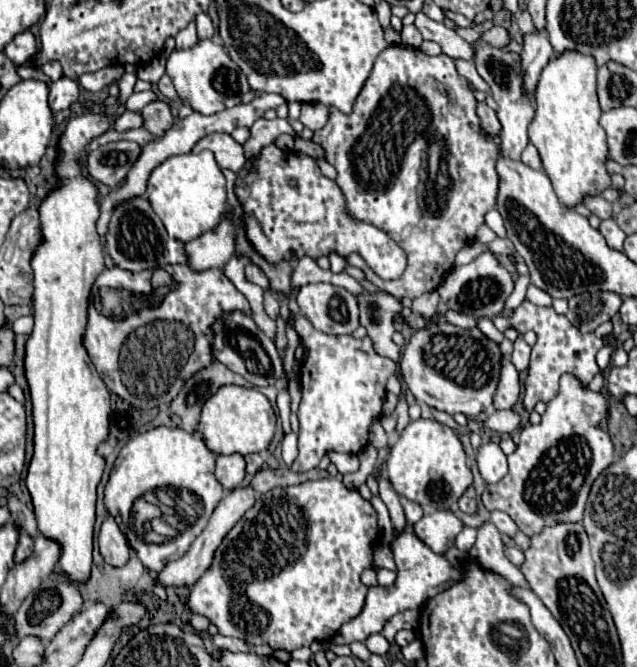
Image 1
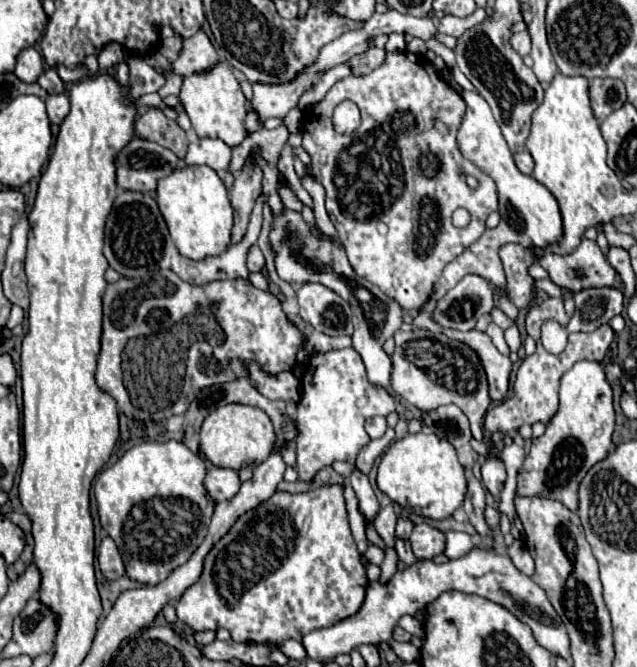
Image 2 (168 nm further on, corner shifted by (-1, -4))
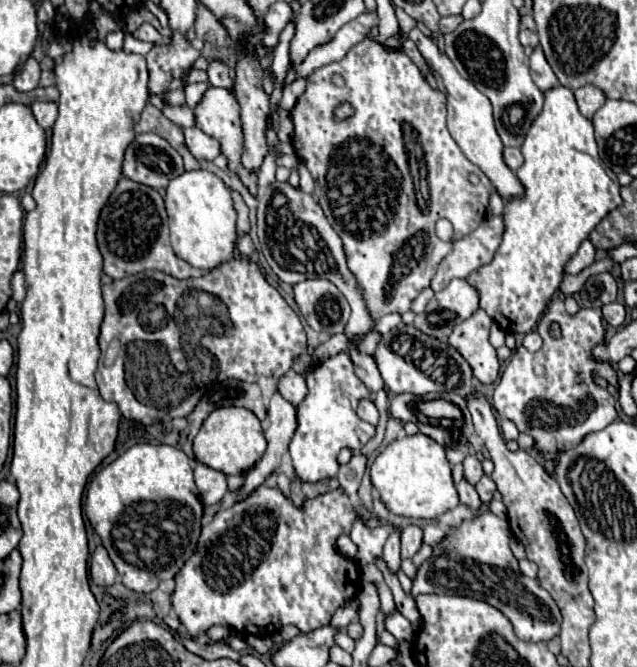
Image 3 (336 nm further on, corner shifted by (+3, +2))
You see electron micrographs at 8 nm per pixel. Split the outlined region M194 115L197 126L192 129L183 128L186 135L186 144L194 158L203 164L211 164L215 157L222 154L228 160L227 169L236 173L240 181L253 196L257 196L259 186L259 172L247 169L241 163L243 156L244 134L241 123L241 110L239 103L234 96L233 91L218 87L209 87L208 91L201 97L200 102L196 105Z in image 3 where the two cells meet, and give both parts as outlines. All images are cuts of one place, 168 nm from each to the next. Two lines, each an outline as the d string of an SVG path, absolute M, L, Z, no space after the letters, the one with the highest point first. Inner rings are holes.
M211 86L204 93L204 96L201 97L200 102L193 111L196 117L197 127L220 143L221 154L228 160L227 169L238 175L240 181L248 188L251 195L257 196L257 192L260 190L259 172L247 169L241 163L245 142L241 123L241 110L233 91Z
M197 126L192 129L183 128L183 132L186 135L185 145L194 158L201 163L206 164L208 161L208 164L211 164L213 159L221 154L220 143Z

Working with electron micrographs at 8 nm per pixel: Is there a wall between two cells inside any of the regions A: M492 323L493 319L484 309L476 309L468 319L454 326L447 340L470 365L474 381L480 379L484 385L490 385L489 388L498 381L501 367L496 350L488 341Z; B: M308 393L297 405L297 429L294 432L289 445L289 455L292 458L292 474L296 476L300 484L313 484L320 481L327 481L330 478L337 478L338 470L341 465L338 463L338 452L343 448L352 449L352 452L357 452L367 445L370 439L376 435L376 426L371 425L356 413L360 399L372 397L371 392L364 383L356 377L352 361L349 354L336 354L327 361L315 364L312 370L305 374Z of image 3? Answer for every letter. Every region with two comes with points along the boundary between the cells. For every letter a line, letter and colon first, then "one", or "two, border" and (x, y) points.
A: one
B: one

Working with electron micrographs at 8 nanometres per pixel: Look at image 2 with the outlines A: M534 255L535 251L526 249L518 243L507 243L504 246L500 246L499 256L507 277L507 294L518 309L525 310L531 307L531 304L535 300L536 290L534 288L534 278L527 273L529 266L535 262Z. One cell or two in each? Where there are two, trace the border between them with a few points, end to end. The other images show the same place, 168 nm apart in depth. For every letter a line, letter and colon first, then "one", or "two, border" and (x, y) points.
A: one

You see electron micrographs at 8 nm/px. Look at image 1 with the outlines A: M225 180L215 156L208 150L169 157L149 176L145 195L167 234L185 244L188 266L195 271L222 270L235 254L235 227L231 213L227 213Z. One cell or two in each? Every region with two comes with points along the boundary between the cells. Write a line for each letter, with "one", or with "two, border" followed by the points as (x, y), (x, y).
A: two, border (226, 211), (213, 230), (207, 231), (185, 244)

